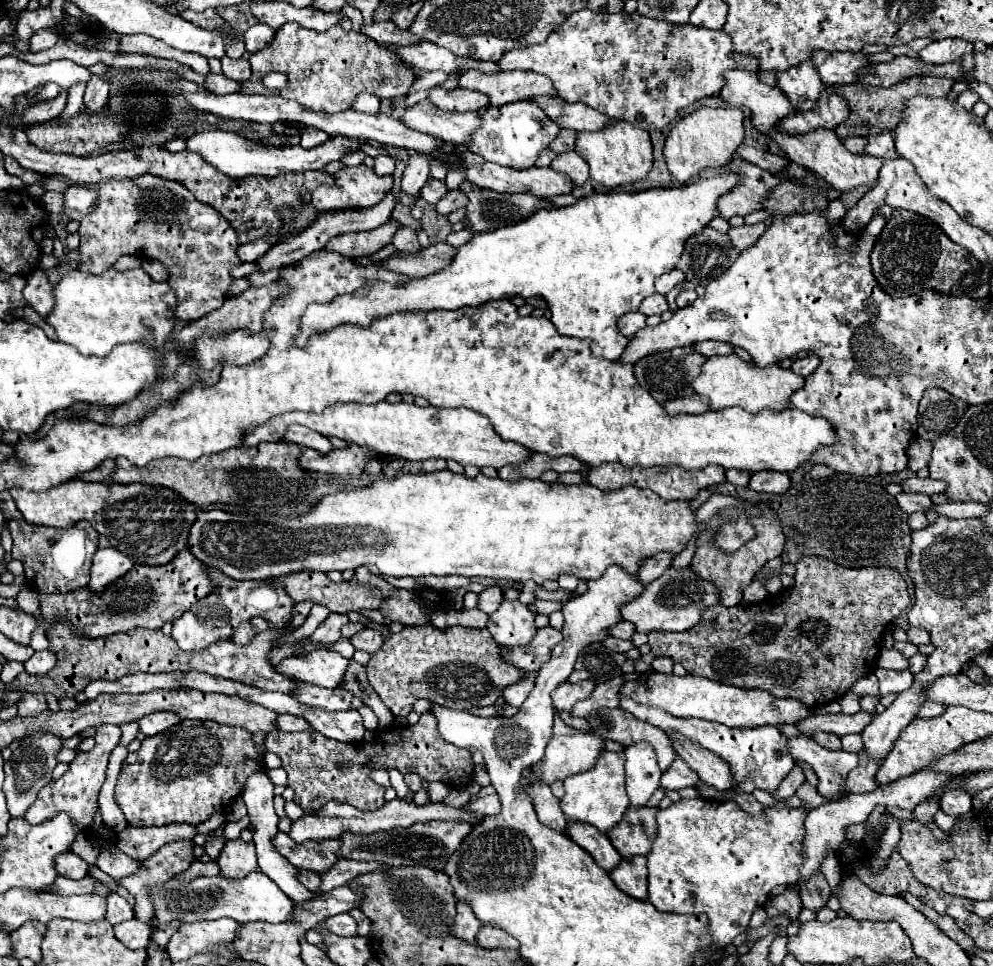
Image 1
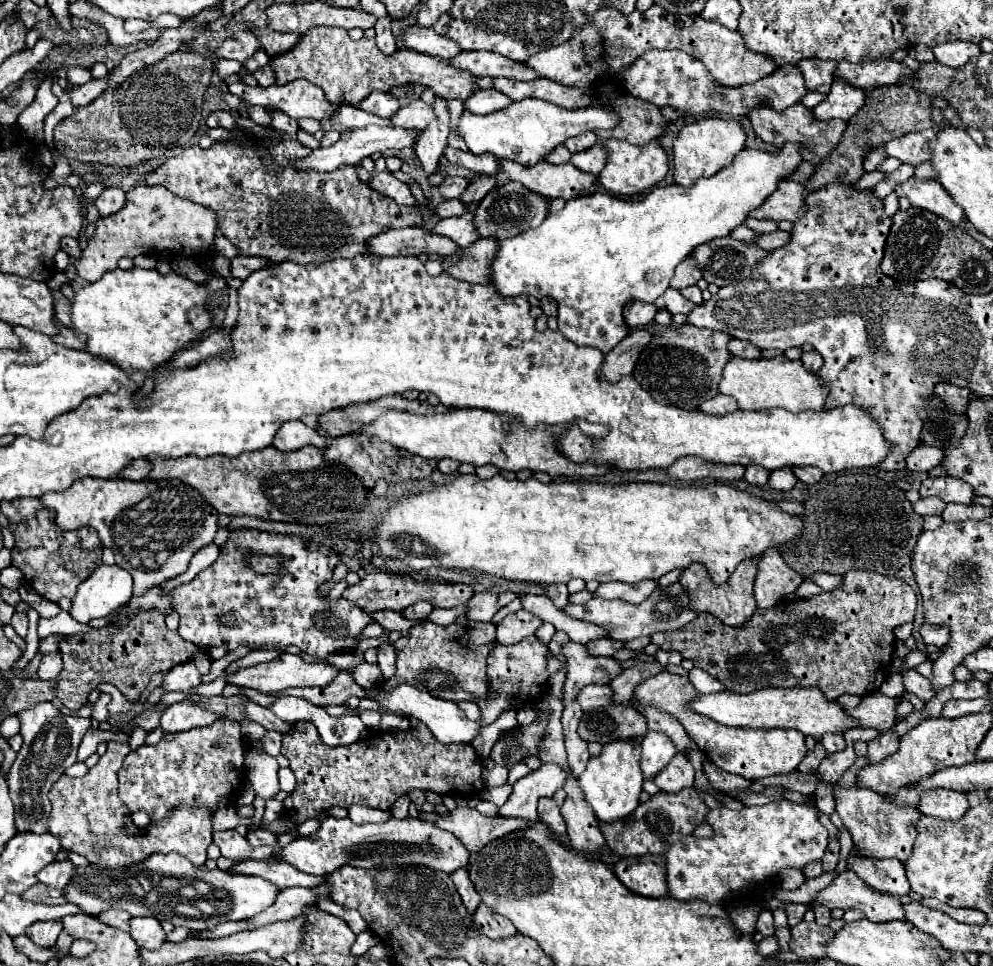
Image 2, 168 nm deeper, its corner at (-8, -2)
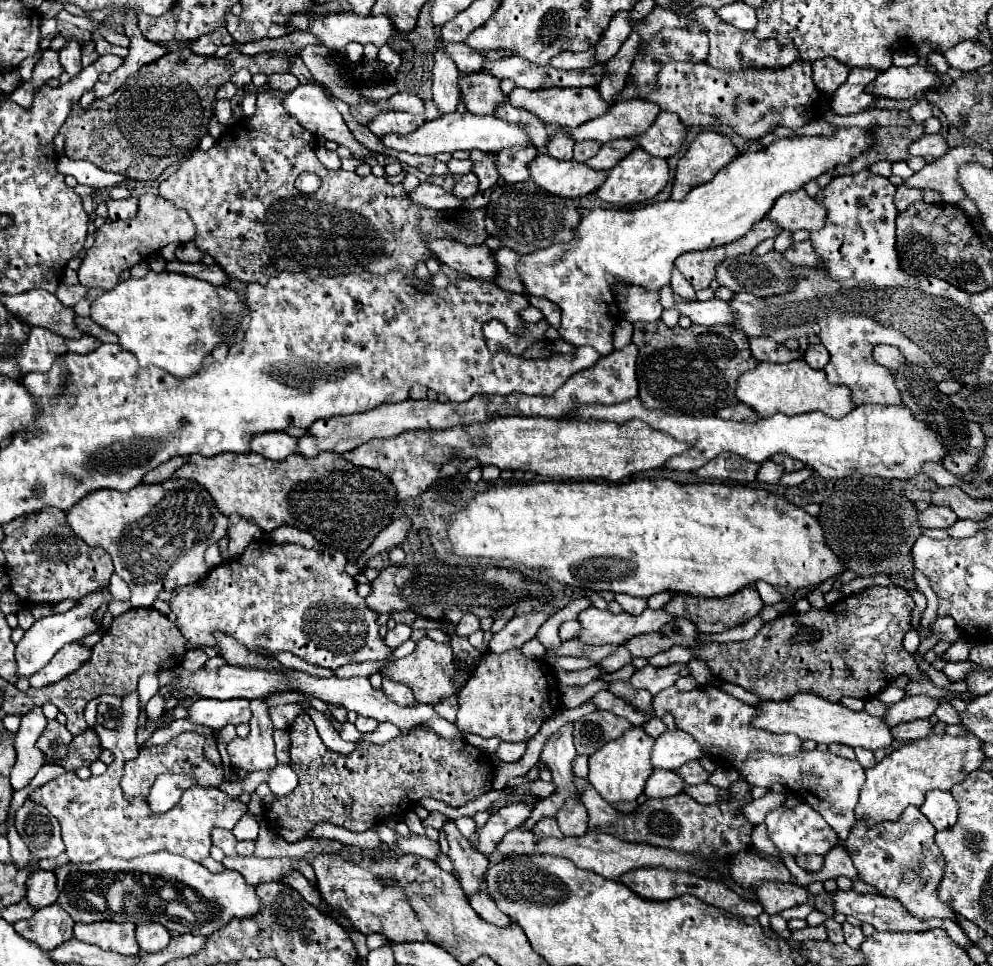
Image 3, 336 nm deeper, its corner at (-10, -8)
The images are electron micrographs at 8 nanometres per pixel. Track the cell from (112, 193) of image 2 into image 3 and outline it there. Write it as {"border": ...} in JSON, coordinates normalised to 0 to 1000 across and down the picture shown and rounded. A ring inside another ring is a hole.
{"border":[[[131,204],[131,206],[125,206],[125,208],[115,208],[111,206],[109,210],[109,218],[111,218],[111,227],[117,229],[117,227],[131,227],[139,220],[139,206]]]}

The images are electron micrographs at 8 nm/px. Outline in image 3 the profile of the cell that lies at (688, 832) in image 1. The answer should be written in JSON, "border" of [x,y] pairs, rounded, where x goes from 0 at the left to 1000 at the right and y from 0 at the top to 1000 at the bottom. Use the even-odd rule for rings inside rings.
{"border":[[[816,833],[783,835],[771,844],[771,854],[777,858],[777,871],[790,883],[824,883],[830,885],[842,862],[832,854],[830,846]]]}

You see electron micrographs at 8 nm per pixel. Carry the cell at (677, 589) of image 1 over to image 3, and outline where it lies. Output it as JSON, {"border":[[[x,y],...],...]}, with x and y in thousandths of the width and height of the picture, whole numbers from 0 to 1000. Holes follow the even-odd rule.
{"border":[[[592,628],[582,637],[584,655],[582,661],[590,668],[626,668],[638,657],[657,655],[667,651],[677,639],[669,635],[669,630],[651,630],[647,637],[616,637],[612,630],[604,633],[600,628]]]}

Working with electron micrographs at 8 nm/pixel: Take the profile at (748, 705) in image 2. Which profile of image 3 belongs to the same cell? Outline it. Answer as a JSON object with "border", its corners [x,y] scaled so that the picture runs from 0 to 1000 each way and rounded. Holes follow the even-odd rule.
{"border":[[[804,717],[804,722],[796,726],[771,726],[763,732],[765,740],[759,744],[759,751],[777,759],[800,759],[806,765],[818,765],[822,769],[848,769],[854,773],[870,773],[876,777],[892,775],[900,767],[898,757],[888,742],[878,742],[872,736],[856,736],[848,728],[838,728],[818,717]]]}

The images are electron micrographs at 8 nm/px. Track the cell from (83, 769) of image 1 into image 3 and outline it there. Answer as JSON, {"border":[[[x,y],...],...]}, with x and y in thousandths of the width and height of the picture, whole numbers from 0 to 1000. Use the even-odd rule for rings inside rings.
{"border":[[[129,717],[123,724],[123,742],[119,755],[107,755],[97,748],[97,759],[103,765],[103,773],[115,780],[115,790],[109,792],[109,798],[101,804],[91,804],[83,808],[77,800],[66,800],[58,806],[48,808],[46,813],[34,817],[30,827],[34,831],[46,833],[46,837],[60,850],[62,869],[66,873],[66,885],[73,893],[93,893],[103,885],[133,889],[149,883],[157,883],[167,879],[175,885],[189,887],[193,891],[203,891],[211,885],[211,858],[213,856],[236,856],[240,848],[250,840],[248,831],[242,827],[230,825],[218,815],[197,813],[181,825],[181,829],[167,842],[153,842],[147,825],[135,825],[129,829],[123,821],[121,806],[125,802],[125,792],[131,786],[139,784],[137,771],[137,755],[139,755],[139,738],[141,726],[139,717]]]}

